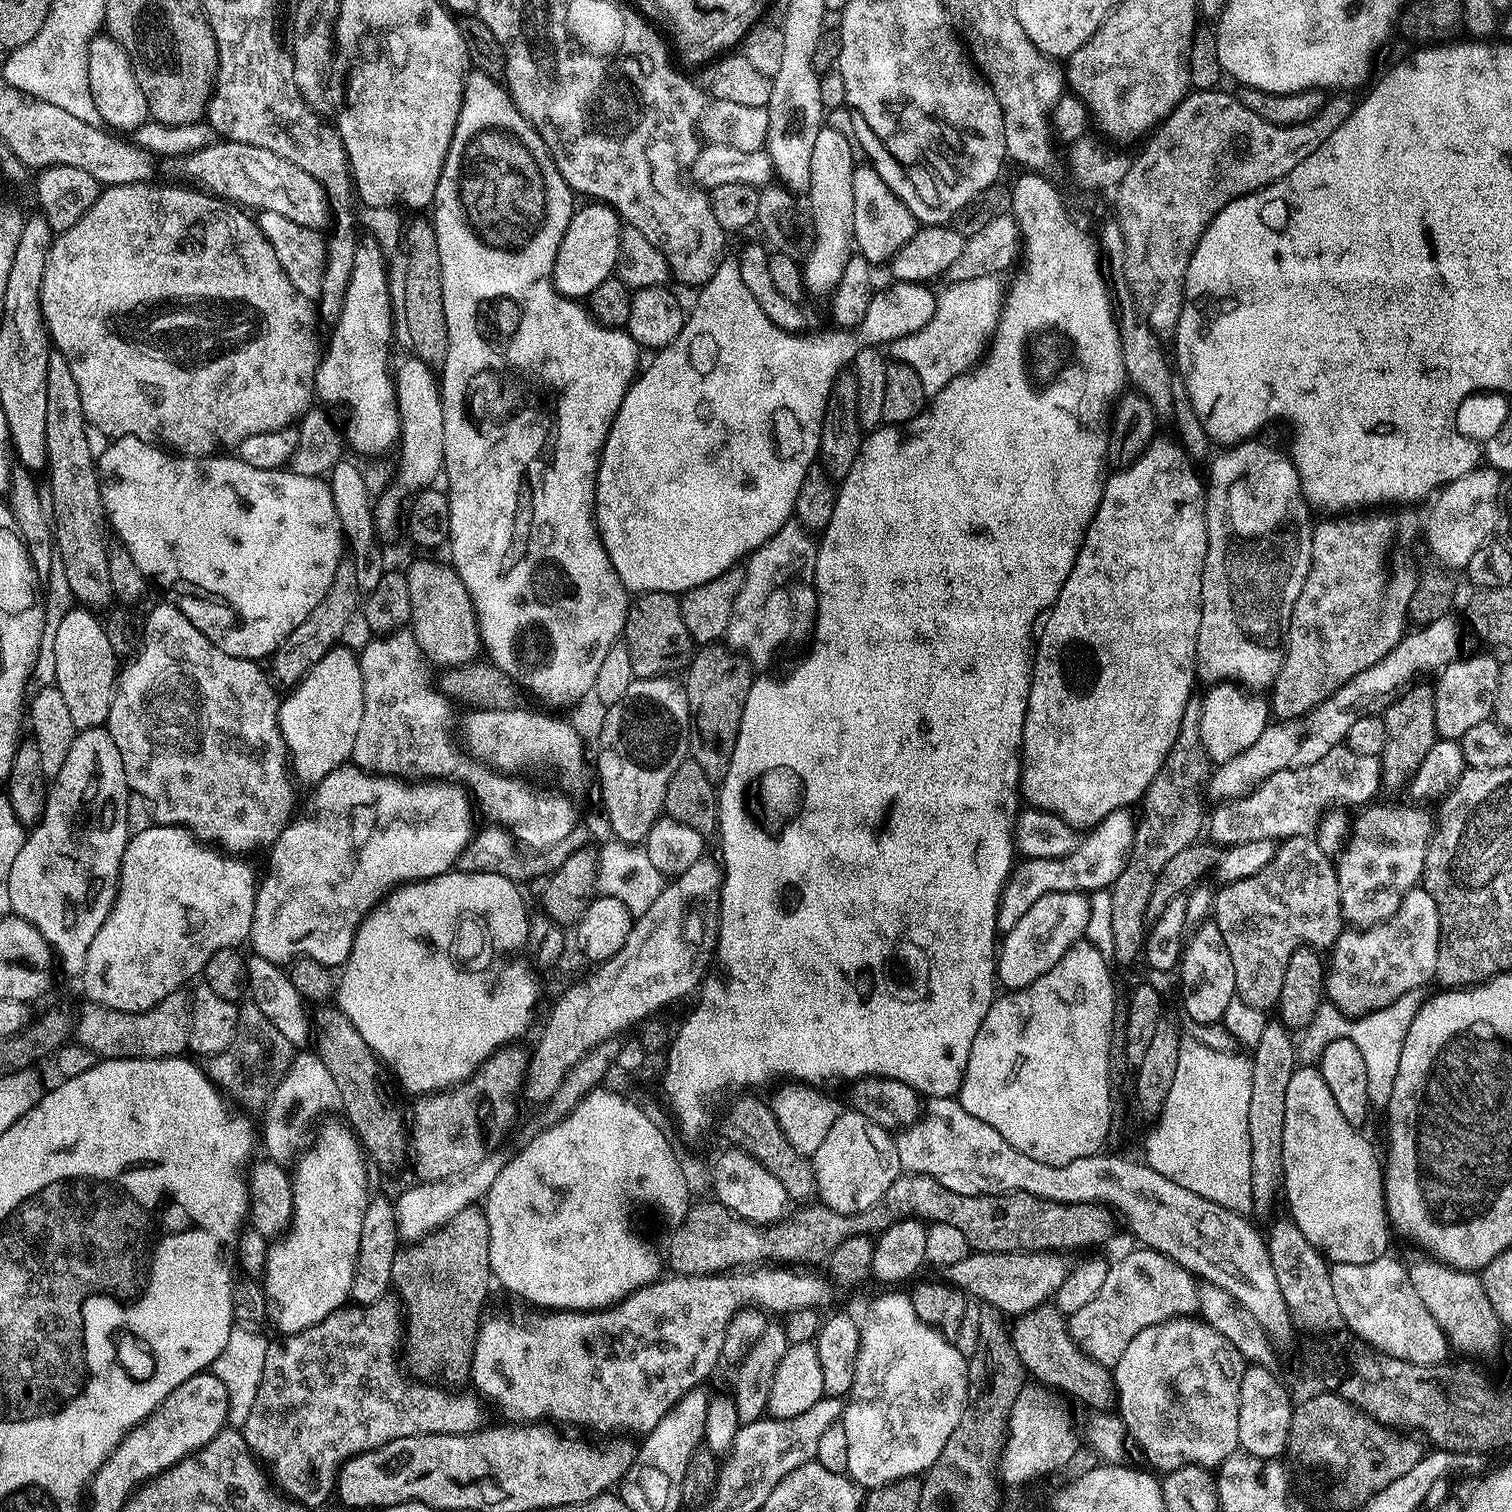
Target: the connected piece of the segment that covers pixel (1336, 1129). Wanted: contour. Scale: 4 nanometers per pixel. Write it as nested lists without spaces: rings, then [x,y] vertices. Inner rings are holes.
[[[1297,1067],[1290,1086],[1286,1086],[1286,1126],[1282,1126],[1282,1166],[1284,1167],[1283,1199],[1288,1199],[1290,1218],[1306,1234],[1320,1255],[1332,1264],[1374,1262],[1389,1255],[1390,1225],[1384,1205],[1384,1173],[1381,1157],[1376,1157],[1370,1141],[1359,1128],[1342,1118],[1342,1110],[1334,1103],[1330,1086],[1322,1078],[1319,1067]]]

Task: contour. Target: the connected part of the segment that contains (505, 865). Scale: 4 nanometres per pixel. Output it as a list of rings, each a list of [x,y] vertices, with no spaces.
[[[488,824],[487,827],[480,829],[473,835],[471,842],[464,848],[459,856],[456,868],[459,872],[466,873],[496,873],[502,877],[510,878],[517,882],[526,882],[536,876],[543,876],[559,869],[559,866],[571,853],[589,845],[590,834],[582,824],[577,825],[566,838],[548,850],[538,850],[524,856],[520,850],[518,840],[510,830],[503,825]]]

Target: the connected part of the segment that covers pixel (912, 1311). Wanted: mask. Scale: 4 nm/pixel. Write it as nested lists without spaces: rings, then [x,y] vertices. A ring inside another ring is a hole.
[[[904,1290],[885,1291],[888,1293],[885,1296],[878,1297],[869,1306],[864,1320],[862,1316],[859,1321],[860,1349],[858,1350],[858,1362],[854,1366],[854,1382],[852,1383],[852,1389],[848,1391],[842,1413],[842,1423],[846,1430],[846,1439],[848,1439],[847,1475],[864,1490],[881,1488],[894,1480],[901,1480],[906,1476],[920,1476],[927,1472],[928,1467],[938,1458],[938,1454],[942,1454],[942,1446],[946,1446],[950,1434],[954,1434],[954,1426],[958,1426],[958,1418],[962,1418],[962,1410],[968,1405],[968,1361],[966,1357],[956,1349],[955,1343],[949,1337],[944,1336],[937,1328],[932,1327],[920,1318],[918,1310],[914,1308],[911,1295],[907,1291],[900,1291]]]

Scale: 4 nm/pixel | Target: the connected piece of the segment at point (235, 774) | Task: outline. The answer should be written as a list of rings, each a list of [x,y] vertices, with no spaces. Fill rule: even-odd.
[[[163,603],[142,620],[143,643],[134,658],[129,659],[119,669],[116,693],[112,699],[106,725],[110,738],[114,738],[114,746],[118,746],[118,754],[122,754],[122,766],[126,770],[128,787],[131,791],[142,794],[142,798],[146,798],[146,802],[152,807],[152,818],[156,824],[175,824],[177,828],[186,828],[205,845],[215,846],[228,854],[256,852],[259,848],[267,849],[280,837],[297,807],[296,792],[292,789],[291,778],[288,777],[290,751],[284,744],[283,733],[280,732],[281,693],[276,693],[276,688],[272,685],[273,677],[265,669],[264,673],[257,661],[234,658],[234,654],[218,650],[218,646],[214,646],[214,642],[206,639],[196,629],[194,622],[190,622],[190,618],[186,618],[186,614],[182,614],[182,610],[178,610],[175,604]]]

